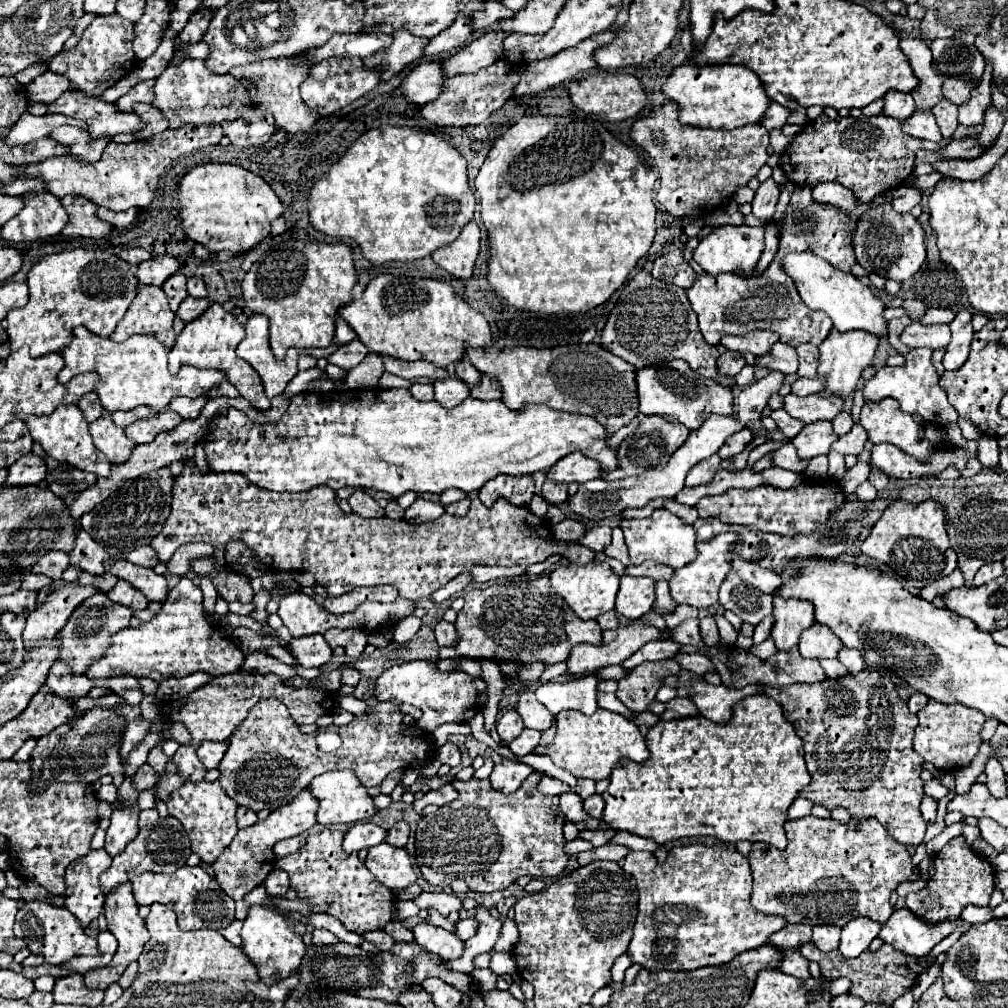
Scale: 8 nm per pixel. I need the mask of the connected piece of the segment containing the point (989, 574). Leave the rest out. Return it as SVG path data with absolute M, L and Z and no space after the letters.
M1001 562L985 564L985 566L981 566L981 568L977 570L977 574L975 574L971 586L981 586L981 584L985 584L985 582L991 582L991 580L999 578L1001 574L1003 574L1003 566L1001 566Z

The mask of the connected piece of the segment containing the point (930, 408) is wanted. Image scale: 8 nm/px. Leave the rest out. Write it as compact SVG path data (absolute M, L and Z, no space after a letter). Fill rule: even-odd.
M915 348L907 354L905 366L897 366L897 368L883 366L871 380L865 382L865 388L863 388L865 402L879 402L887 396L899 400L901 410L907 410L909 414L915 414L915 412L921 414L927 424L945 426L959 420L957 410L947 402L947 394L939 386L939 376L931 364L931 350Z

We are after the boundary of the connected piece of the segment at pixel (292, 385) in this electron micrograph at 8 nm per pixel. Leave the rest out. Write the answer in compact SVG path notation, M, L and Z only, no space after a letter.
M315 366L315 368L309 368L309 370L305 370L305 372L297 372L297 376L289 382L287 390L283 392L285 398L293 398L293 396L305 392L305 390L309 388L309 384L311 384L313 380L317 380L317 378L329 378L329 376L327 376L325 370L321 370L321 368L317 368L317 366Z

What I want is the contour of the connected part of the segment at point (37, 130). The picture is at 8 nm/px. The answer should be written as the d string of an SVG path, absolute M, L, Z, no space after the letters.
M25 112L15 126L11 128L11 132L7 134L7 142L9 144L29 144L35 142L39 138L45 138L49 132L53 132L59 126L71 125L79 128L87 128L89 124L79 119L70 118L65 114L45 114L45 116L33 116L29 112Z

